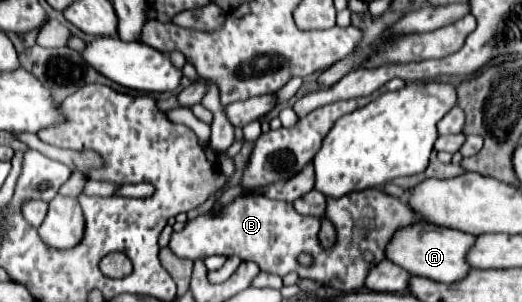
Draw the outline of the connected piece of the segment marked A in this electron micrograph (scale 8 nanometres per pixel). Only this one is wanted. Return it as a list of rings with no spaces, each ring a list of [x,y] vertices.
[[[419,222],[419,226],[407,226],[399,230],[395,238],[391,238],[391,246],[387,246],[387,260],[395,262],[397,266],[403,266],[413,276],[423,276],[423,278],[431,278],[443,284],[451,284],[465,278],[469,270],[465,256],[469,248],[473,246],[473,242],[475,242],[475,236],[465,234],[461,230],[451,230],[451,228],[429,224],[429,222]]]

